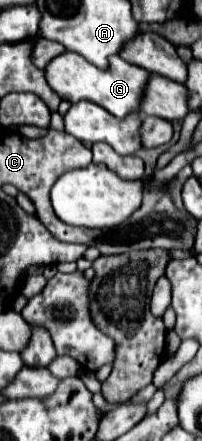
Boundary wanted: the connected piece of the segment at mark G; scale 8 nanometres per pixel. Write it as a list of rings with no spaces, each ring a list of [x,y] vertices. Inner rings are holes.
[[[67,51],[61,57],[55,57],[45,67],[47,83],[51,85],[51,89],[55,89],[55,93],[59,93],[61,99],[65,99],[69,103],[77,103],[81,99],[87,99],[91,103],[101,105],[103,109],[107,109],[115,117],[123,119],[129,113],[135,113],[141,109],[141,103],[145,97],[145,85],[151,75],[145,69],[131,65],[121,57],[111,57],[109,63],[111,63],[109,69],[97,69],[89,61],[85,61],[85,57],[81,57],[79,53]]]

